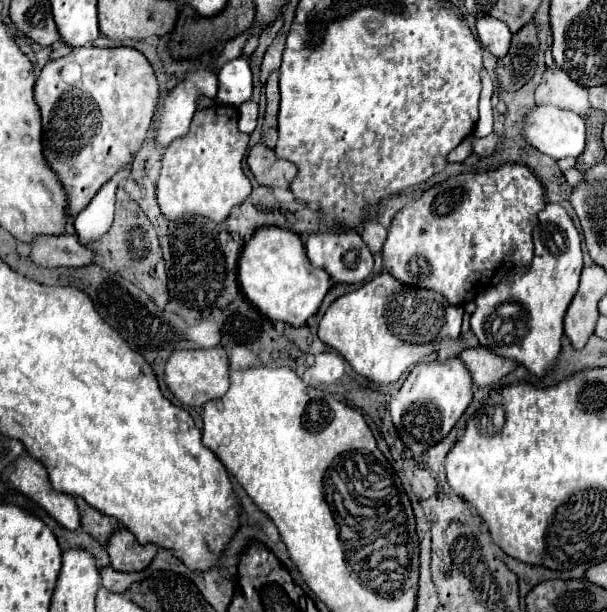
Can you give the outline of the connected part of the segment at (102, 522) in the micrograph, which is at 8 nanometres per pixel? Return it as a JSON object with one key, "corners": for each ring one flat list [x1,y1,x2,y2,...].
{"corners":[[75,498,77,506,79,506,79,514,81,514,81,530,95,536,97,542,105,544,109,540,109,536,113,534,113,530,117,528,117,520,109,518,105,514,101,514,99,510,91,508,85,500]]}

